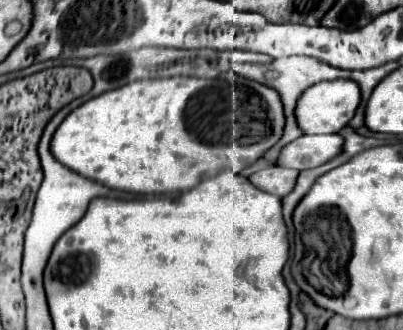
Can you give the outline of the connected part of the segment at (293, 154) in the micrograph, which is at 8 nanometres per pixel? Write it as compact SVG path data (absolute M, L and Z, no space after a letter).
M338 133L321 135L301 135L299 139L287 143L279 157L277 165L291 167L297 171L319 167L341 153L343 137Z

